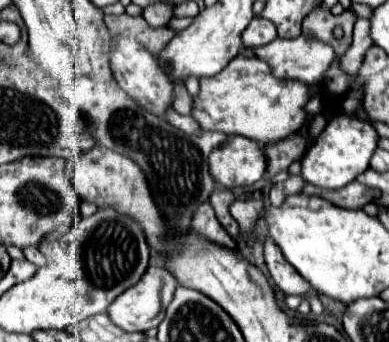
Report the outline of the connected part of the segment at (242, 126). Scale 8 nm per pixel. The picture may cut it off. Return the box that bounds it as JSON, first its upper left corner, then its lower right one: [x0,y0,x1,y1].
[192,55,310,143]

